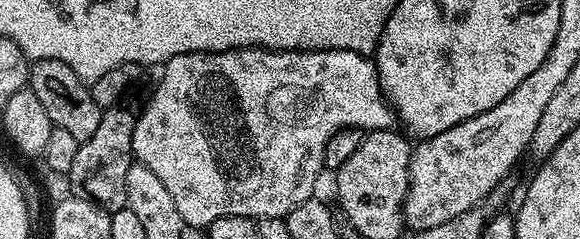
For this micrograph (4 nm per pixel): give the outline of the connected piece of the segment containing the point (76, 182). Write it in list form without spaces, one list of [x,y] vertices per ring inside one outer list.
[[[123,107],[102,110],[102,118],[96,131],[88,140],[81,142],[76,151],[76,159],[72,159],[72,167],[68,174],[69,192],[84,201],[99,205],[107,213],[115,213],[126,208],[126,184],[128,183],[128,167],[132,164],[132,135],[134,134],[135,114]]]

